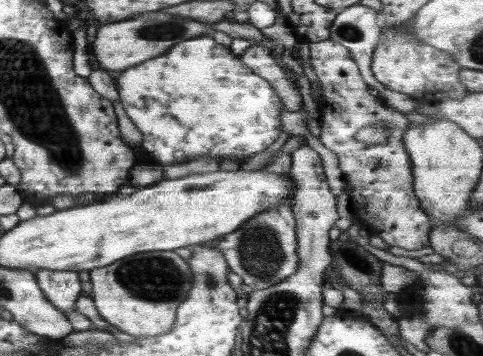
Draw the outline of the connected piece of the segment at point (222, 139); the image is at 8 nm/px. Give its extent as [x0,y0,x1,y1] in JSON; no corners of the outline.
[117,35,284,166]

